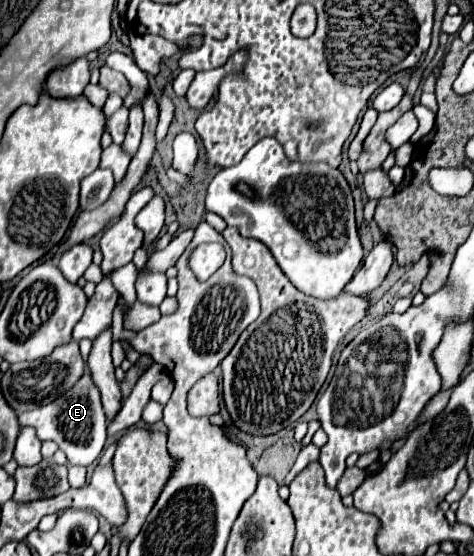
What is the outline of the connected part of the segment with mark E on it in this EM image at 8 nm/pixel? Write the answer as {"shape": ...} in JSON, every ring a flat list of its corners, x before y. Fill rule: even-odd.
{"shape":[[85,373,79,383,69,389,65,395,61,395,59,399,55,399,53,403,39,407,39,421,35,421,37,417,33,417,33,411,27,413,17,413,19,425,27,425,33,427,39,435,41,441,55,441,59,445,59,449,67,455,67,461,71,465,91,465,103,451,105,445,105,437,107,437,107,417,103,417,103,405,99,399,99,391,93,385,89,373]]}

